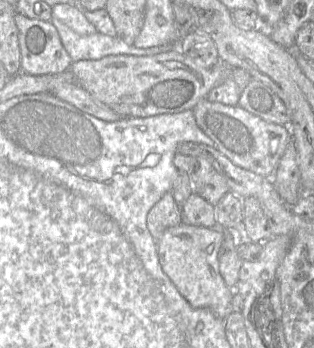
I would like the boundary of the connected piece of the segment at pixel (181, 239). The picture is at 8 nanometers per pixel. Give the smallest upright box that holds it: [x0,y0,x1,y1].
[157,222,234,319]

